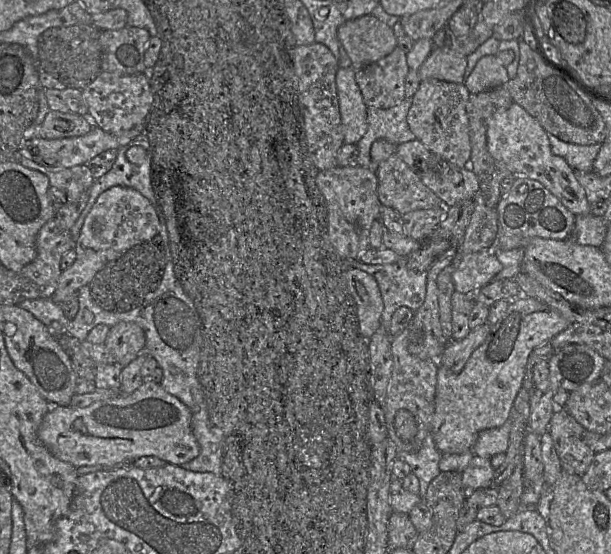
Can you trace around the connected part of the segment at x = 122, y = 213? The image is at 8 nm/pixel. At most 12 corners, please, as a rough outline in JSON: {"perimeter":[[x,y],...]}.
{"perimeter":[[135,189],[102,192],[51,299],[61,304],[107,263],[160,235]]}

